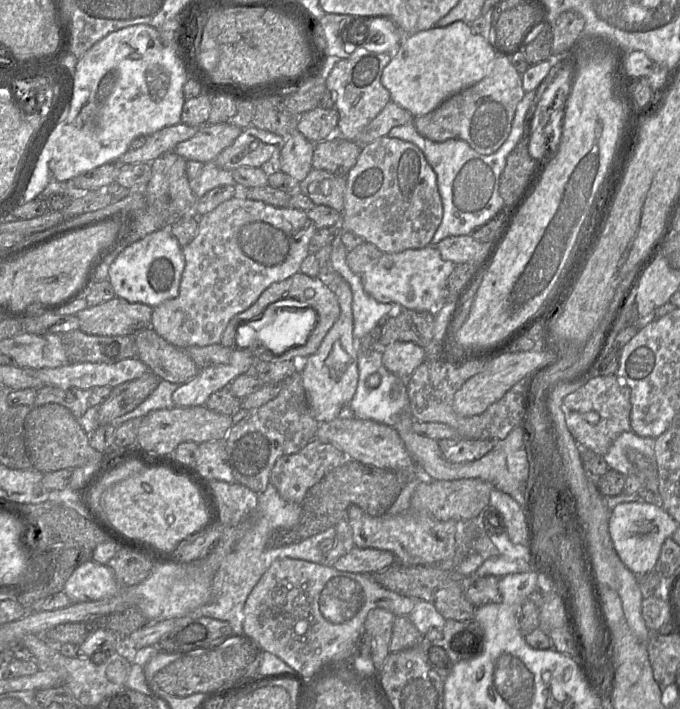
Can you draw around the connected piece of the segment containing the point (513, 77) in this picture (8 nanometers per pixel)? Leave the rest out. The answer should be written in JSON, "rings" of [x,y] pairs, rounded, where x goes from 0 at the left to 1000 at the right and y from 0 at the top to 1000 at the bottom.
{"rings":[[[729,78],[715,109],[660,138],[635,158],[609,165],[609,179],[616,189],[637,200],[678,196],[700,214],[721,219],[744,199],[760,147],[771,133],[766,104],[753,92],[751,82]]]}

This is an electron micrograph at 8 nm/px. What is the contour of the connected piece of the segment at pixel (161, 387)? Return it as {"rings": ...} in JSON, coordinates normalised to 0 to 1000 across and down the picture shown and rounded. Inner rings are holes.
{"rings":[[[237,536],[231,547],[206,571],[193,581],[169,590],[162,598],[172,602],[197,590],[212,588],[224,580],[254,575],[253,557],[263,543],[266,542]]]}

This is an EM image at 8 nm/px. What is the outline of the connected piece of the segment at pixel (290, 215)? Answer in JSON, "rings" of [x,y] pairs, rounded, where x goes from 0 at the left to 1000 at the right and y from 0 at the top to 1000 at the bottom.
{"rings":[[[340,279],[326,285],[307,300],[291,306],[291,326],[287,336],[268,350],[268,357],[272,364],[272,377],[265,396],[263,413],[257,420],[243,423],[224,434],[221,461],[246,482],[268,492],[274,492],[279,488],[322,485],[325,474],[343,446],[368,433],[400,399],[419,395],[440,384],[444,368],[456,358],[454,343],[465,326],[466,322],[446,296],[428,292],[403,292],[385,283],[366,282],[363,279]]]}

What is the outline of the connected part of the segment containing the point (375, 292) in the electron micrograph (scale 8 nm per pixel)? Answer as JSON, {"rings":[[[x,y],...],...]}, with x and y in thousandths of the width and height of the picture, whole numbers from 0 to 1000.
{"rings":[[[640,346],[563,357],[556,370],[529,388],[535,409],[551,423],[578,427],[588,434],[629,439],[641,444],[657,427],[657,398],[669,372],[649,362]]]}

